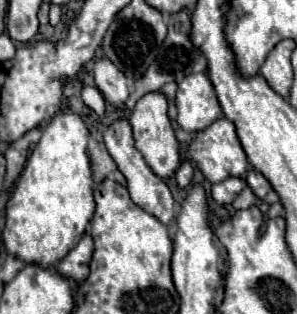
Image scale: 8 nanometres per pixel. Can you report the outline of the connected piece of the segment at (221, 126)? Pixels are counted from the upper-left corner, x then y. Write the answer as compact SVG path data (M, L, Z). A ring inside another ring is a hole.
M218 119L214 121L210 127L206 127L204 131L198 131L194 135L194 139L188 143L188 159L192 163L196 163L196 167L202 171L202 175L210 181L210 183L220 183L228 177L242 177L242 173L248 167L246 161L246 153L238 141L238 135L234 131L234 125L228 119Z

